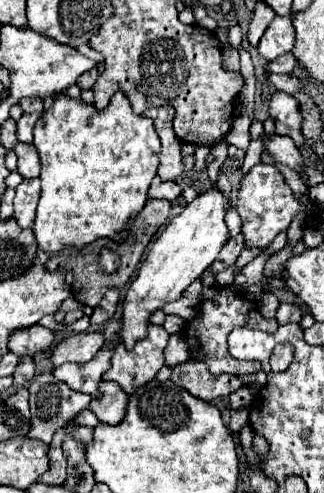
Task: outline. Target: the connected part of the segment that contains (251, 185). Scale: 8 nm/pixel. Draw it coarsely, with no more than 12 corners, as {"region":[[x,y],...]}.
{"region":[[276,166],[241,180],[246,246],[266,248],[300,204]]}

